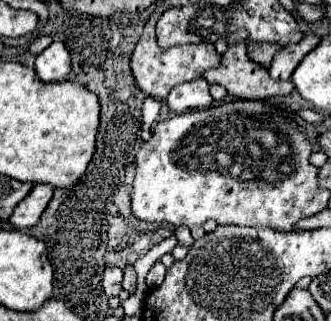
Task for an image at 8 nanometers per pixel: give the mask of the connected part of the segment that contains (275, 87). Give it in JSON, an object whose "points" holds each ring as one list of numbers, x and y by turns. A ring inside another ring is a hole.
{"points":[[230,44,228,52,222,54,220,66,206,70,204,78,208,84,224,86,228,96,236,100,264,100,294,90,292,82,274,82,266,68,248,60,246,44]]}

